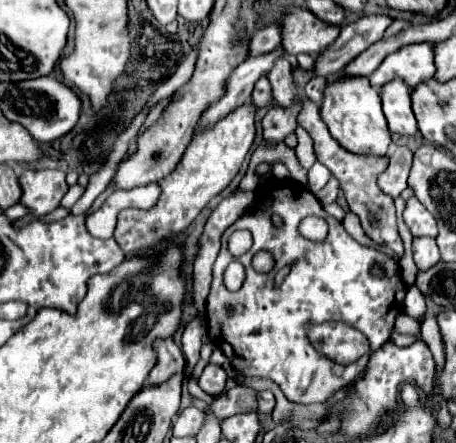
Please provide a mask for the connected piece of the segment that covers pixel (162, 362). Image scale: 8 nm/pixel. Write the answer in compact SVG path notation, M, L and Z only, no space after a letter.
M173 340L155 342L155 350L159 354L159 360L147 378L149 386L159 386L159 382L167 382L167 378L171 378L171 374L183 374L185 372L183 352Z

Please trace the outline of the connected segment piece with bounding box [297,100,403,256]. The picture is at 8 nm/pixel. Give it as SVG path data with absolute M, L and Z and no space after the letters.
M303 102L303 114L299 114L299 122L301 128L305 128L309 132L309 136L313 138L313 148L315 148L315 156L321 164L325 164L329 168L329 172L333 174L333 178L339 178L341 190L345 192L349 210L353 214L359 216L361 226L365 230L365 234L381 244L387 246L389 250L393 250L397 256L403 256L403 242L401 236L397 232L397 220L395 220L395 206L393 200L387 198L379 188L377 188L377 176L385 170L389 156L375 156L375 154L353 154L349 150L345 150L343 146L339 146L339 142L335 142L327 130L327 126L323 124L323 120L319 118L319 108L317 104Z

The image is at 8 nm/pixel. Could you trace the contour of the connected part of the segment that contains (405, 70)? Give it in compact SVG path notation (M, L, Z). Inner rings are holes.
M419 42L403 46L401 50L389 54L385 62L371 74L369 82L375 90L379 90L385 82L393 78L403 78L411 88L419 82L433 78L435 62L433 62L433 44Z

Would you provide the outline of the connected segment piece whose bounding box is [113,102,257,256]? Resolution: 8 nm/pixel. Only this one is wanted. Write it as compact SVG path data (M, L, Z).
M247 102L243 108L235 108L231 114L215 122L209 128L197 128L191 144L185 150L183 160L179 166L159 182L161 196L159 202L149 210L123 210L119 212L117 228L115 228L115 242L119 242L121 250L127 256L147 254L151 250L159 250L163 242L171 240L171 234L185 230L195 216L203 210L203 206L217 196L233 176L239 172L247 152L255 140L255 104Z

